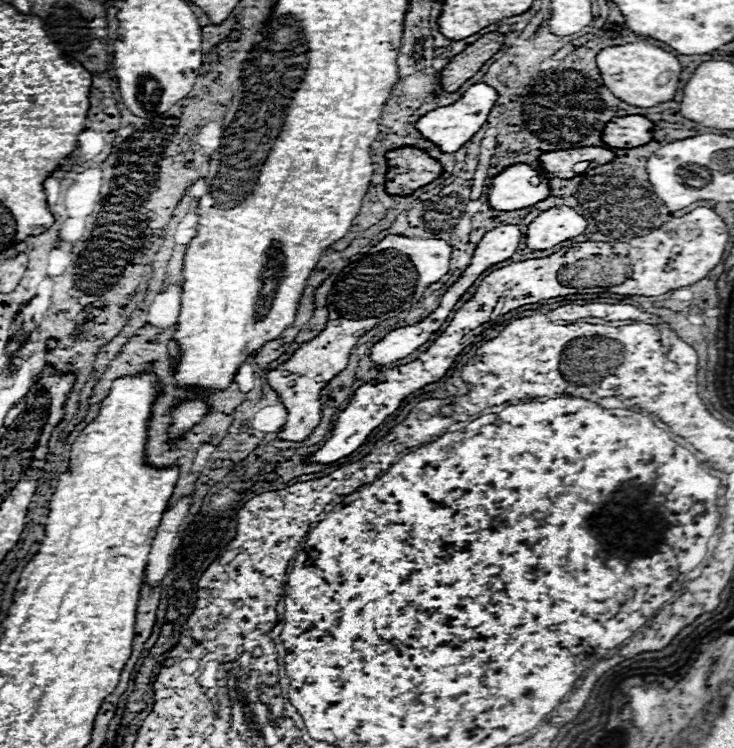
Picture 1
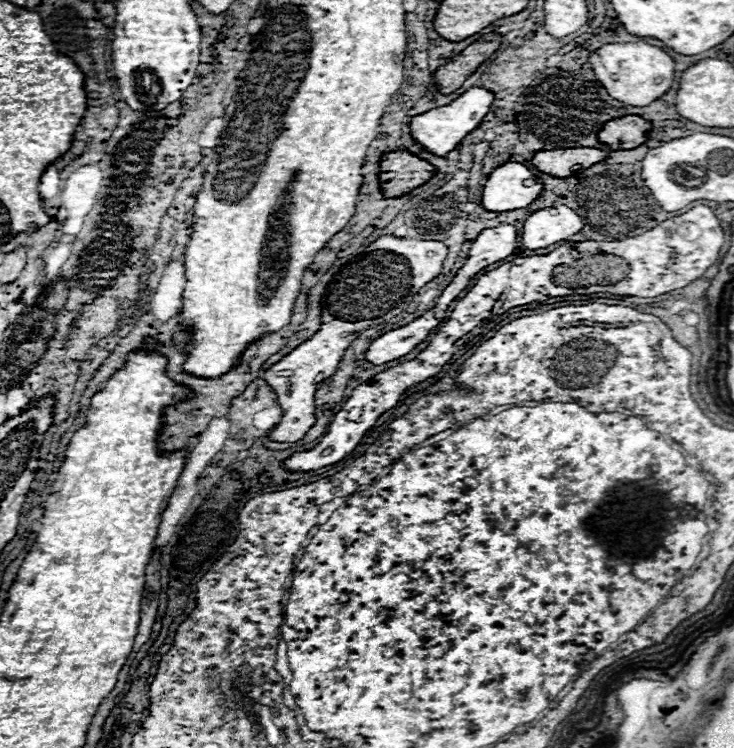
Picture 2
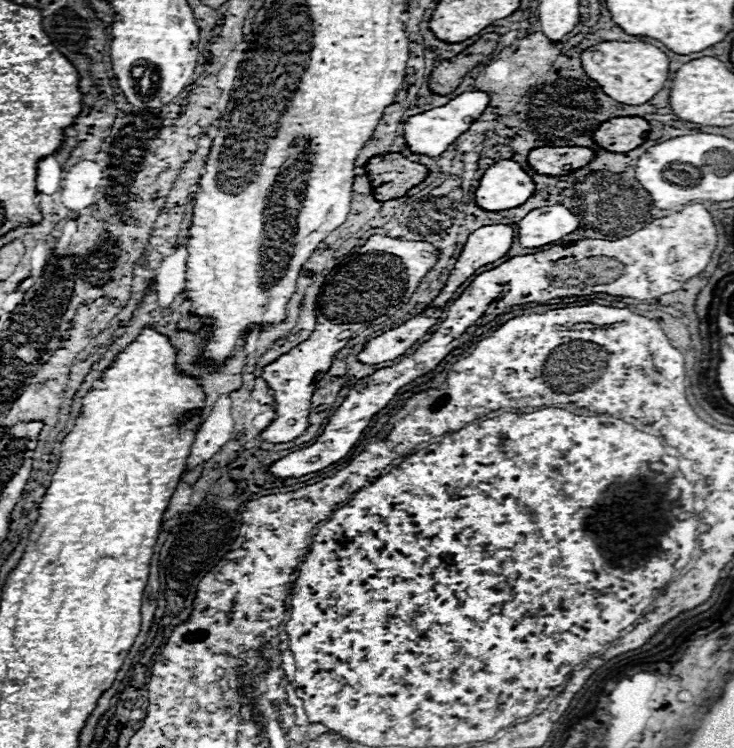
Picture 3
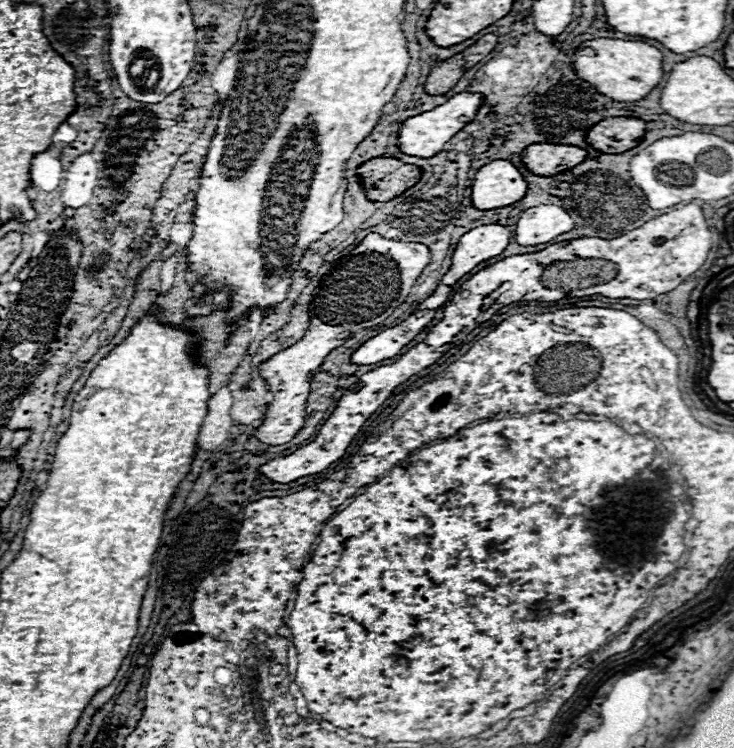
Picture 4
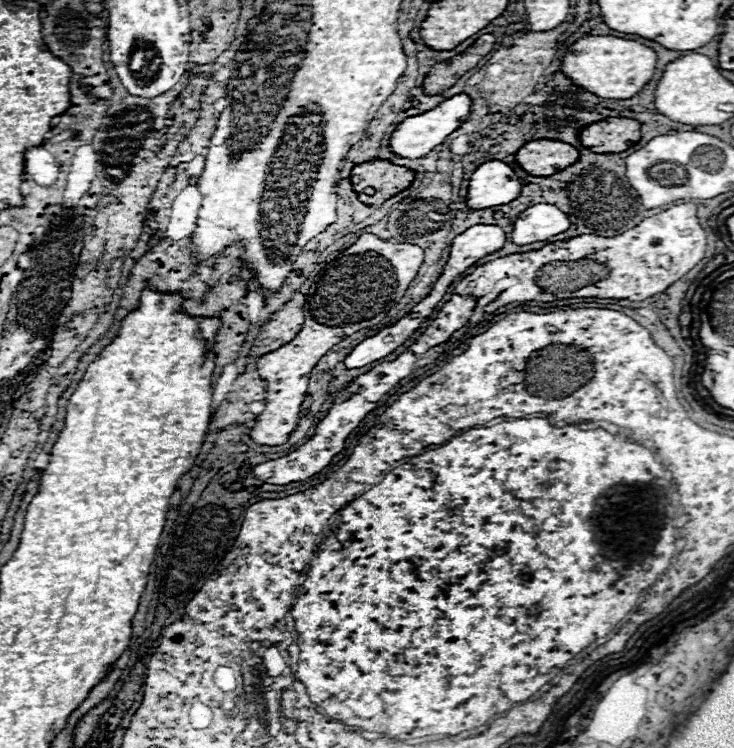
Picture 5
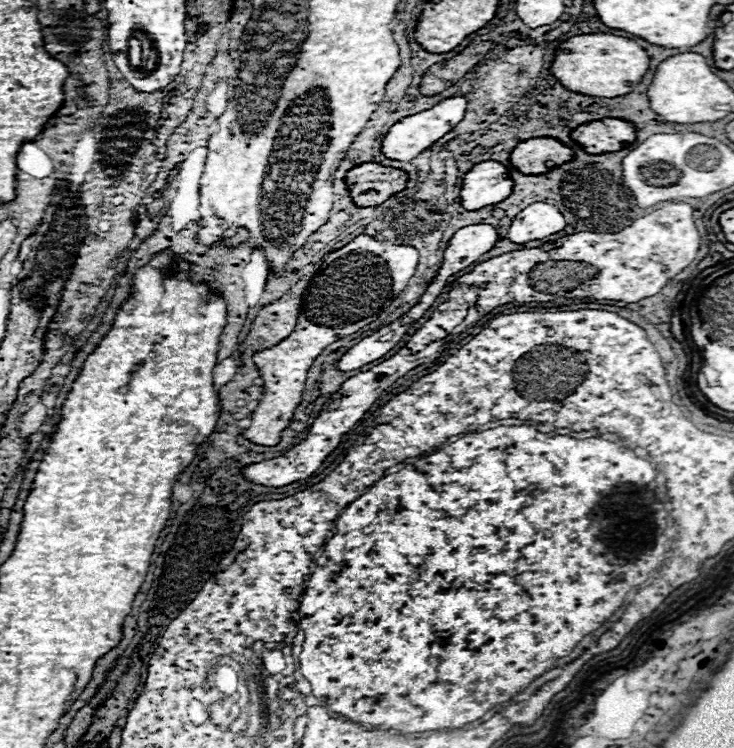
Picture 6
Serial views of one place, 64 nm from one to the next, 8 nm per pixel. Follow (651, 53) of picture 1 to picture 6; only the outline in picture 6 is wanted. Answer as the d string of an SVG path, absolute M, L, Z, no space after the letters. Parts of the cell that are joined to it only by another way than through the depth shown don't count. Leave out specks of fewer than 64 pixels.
M580 34L560 42L554 52L550 72L562 80L562 86L580 94L594 94L598 98L614 98L628 94L636 82L648 72L650 58L634 40L614 34Z

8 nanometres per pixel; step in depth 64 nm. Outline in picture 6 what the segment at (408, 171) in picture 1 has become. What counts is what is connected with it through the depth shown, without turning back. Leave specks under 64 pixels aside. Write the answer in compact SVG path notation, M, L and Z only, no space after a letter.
M376 162L354 166L346 174L346 186L350 198L358 208L382 204L396 192L404 190L406 182L408 182L406 172L396 168L386 168Z

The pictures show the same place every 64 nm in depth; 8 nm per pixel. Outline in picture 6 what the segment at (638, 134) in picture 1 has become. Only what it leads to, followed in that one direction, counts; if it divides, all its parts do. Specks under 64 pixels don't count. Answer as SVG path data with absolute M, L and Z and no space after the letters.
M604 118L598 122L594 120L586 122L586 126L574 128L570 136L588 154L618 152L634 140L634 126L618 118Z

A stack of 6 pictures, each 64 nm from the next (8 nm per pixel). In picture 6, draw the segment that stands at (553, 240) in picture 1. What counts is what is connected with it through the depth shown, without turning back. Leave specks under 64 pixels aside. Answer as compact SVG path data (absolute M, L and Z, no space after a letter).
M536 202L526 206L518 216L512 218L506 238L510 242L524 244L528 240L538 240L556 234L564 228L566 228L566 220L556 206L546 202Z

